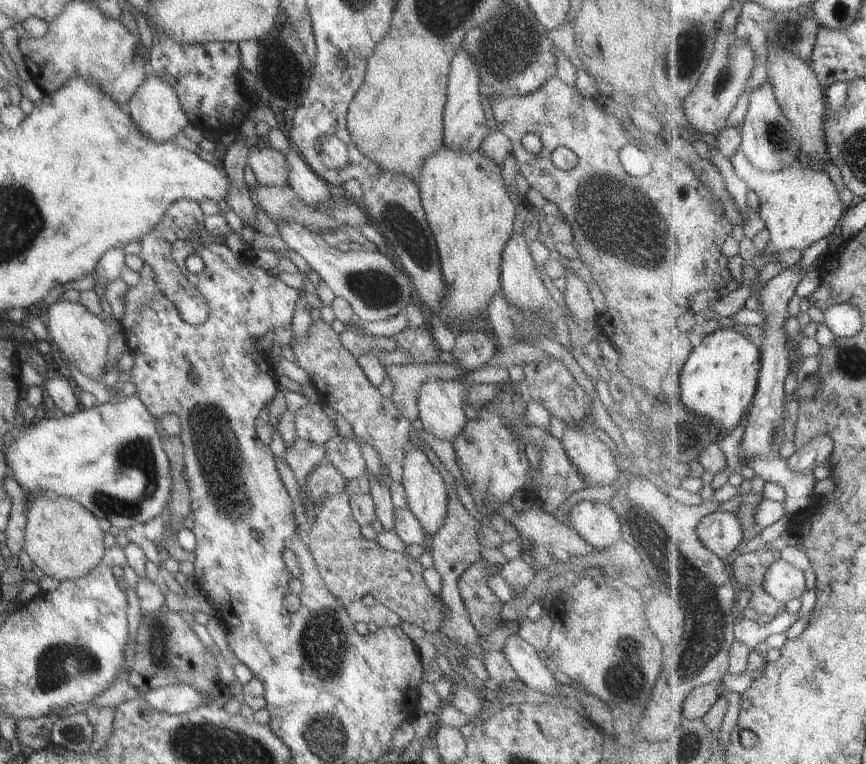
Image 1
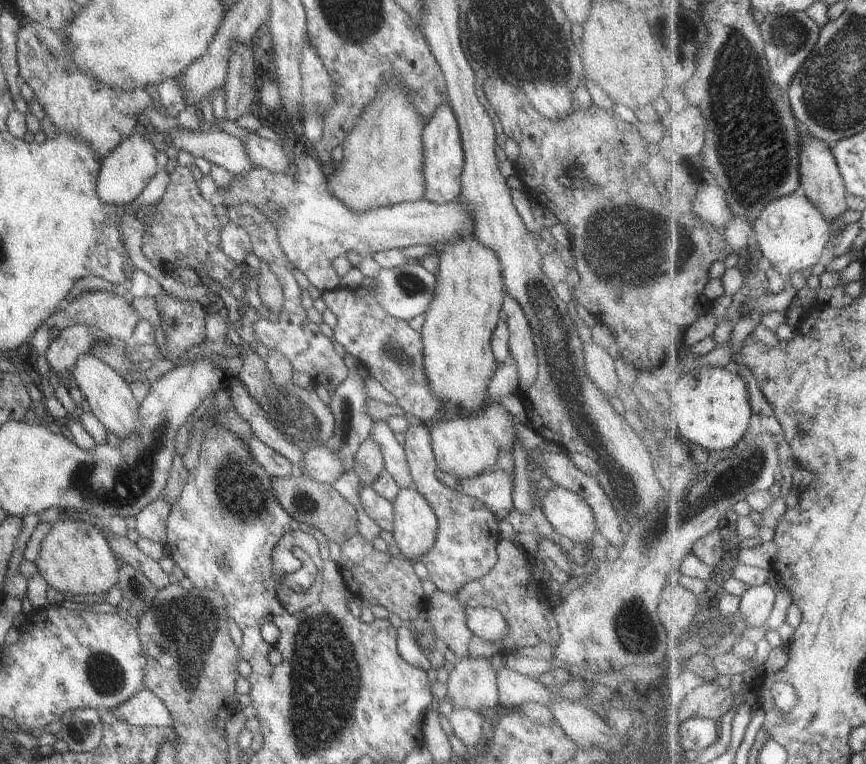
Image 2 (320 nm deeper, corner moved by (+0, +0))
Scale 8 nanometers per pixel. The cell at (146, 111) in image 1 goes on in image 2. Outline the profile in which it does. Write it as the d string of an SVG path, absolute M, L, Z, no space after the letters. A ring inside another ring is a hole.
M148 128L148 132L145 135L131 133L125 140L122 140L108 155L105 155L101 160L101 167L98 170L96 176L96 183L94 186L95 194L97 198L108 205L127 205L145 188L145 184L153 178L153 175L158 171L155 164L155 152L149 141L149 133L151 130Z

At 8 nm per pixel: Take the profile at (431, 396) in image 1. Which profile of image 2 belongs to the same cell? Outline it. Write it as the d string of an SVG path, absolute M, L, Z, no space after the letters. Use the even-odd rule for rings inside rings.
M488 402L481 414L478 416L472 415L438 415L431 422L427 424L430 434L430 445L432 453L436 462L436 468L453 475L456 479L466 479L476 477L478 474L488 471L490 468L497 466L495 460L497 460L497 453L503 450L503 452L511 453L512 445L514 444L515 428L513 425L519 423L519 421L511 416L503 405L500 403Z

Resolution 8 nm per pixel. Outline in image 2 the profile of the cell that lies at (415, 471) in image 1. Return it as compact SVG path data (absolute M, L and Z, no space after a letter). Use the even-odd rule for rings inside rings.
M413 486L398 489L392 505L391 534L398 554L411 562L417 561L433 546L437 530L435 515Z

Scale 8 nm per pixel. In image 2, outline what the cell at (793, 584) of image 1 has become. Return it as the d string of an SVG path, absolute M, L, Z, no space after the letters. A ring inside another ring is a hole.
M769 583L760 587L751 587L743 593L739 607L747 626L761 626L771 616L775 598L777 592L769 586Z

